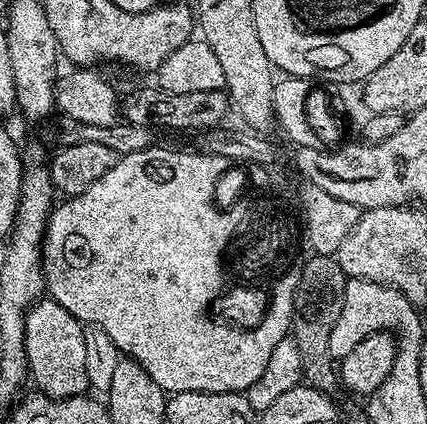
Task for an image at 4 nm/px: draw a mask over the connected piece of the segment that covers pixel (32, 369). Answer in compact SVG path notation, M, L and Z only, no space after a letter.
M42 297L25 312L25 360L27 371L37 382L36 390L52 399L66 399L76 395L84 395L90 390L87 377L87 331L76 317L67 313L63 305L55 300Z

